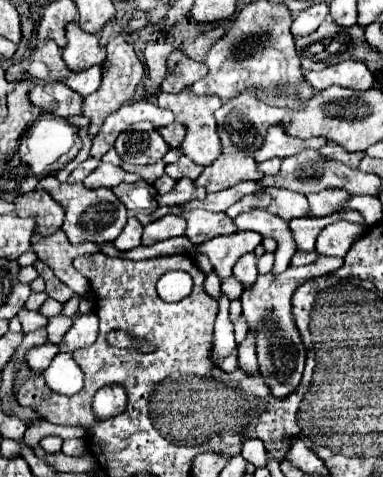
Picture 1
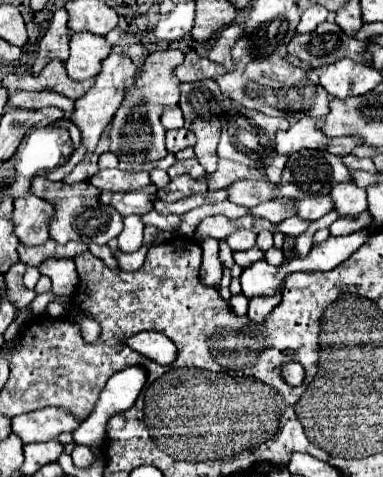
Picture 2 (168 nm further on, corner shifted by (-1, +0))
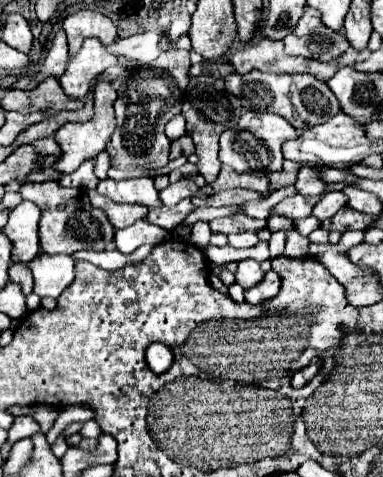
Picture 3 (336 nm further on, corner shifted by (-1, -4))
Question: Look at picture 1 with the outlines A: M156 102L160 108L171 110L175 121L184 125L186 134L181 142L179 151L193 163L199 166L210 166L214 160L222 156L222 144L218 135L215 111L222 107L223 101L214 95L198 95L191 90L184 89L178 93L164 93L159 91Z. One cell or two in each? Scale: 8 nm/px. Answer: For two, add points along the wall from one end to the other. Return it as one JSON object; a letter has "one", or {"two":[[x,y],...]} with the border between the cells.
{"A":"one"}

